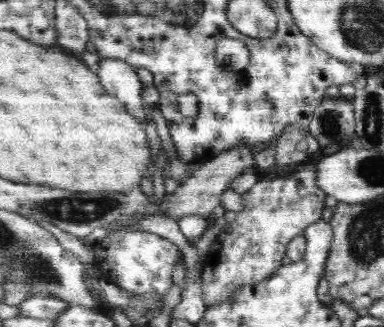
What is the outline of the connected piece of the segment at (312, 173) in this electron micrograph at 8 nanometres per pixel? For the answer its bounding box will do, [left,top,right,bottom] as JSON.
[201,156,326,304]

